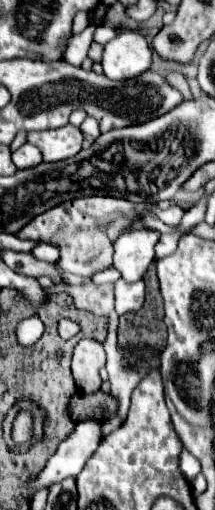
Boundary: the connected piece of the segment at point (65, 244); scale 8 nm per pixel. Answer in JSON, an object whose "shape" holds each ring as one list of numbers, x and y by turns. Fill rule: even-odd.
{"shape":[[80,197,72,201,64,201,56,205,54,209,48,209,40,217,34,217,24,229,16,233,20,239,45,241,52,243,60,249,60,267,64,271,82,275,82,277,94,277,96,273,112,267,112,243,108,241,106,233,102,231,110,221,114,219,130,219,134,221,140,215,140,209,146,209,148,205,136,205,126,199,114,199,114,197]]}

